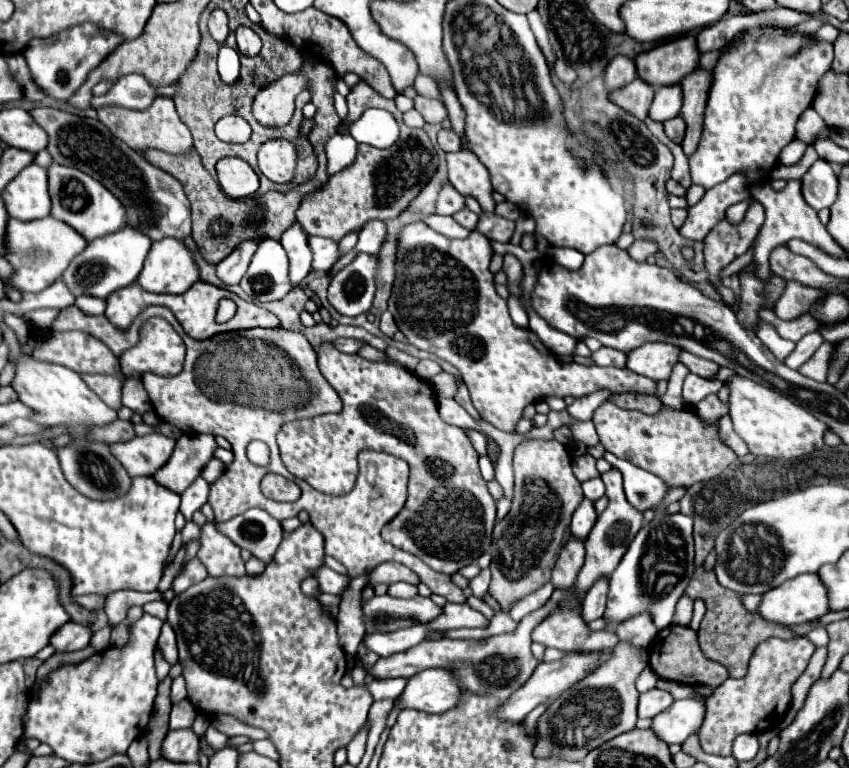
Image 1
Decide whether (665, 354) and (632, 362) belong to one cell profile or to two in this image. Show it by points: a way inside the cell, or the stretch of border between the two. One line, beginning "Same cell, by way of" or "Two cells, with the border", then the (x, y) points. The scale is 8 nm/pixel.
Same cell, by way of (651, 362)

